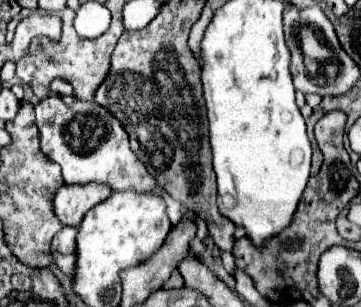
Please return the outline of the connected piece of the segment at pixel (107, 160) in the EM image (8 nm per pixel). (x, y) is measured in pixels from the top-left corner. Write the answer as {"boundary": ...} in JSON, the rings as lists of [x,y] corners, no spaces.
{"boundary":[[[51,95],[35,105],[35,123],[41,133],[41,151],[63,169],[65,183],[109,183],[115,191],[135,189],[135,191],[151,191],[155,189],[165,197],[167,215],[171,223],[179,223],[181,219],[181,203],[169,197],[155,181],[155,177],[147,171],[147,167],[137,159],[137,155],[129,147],[129,135],[121,121],[105,107],[95,101],[83,103],[73,101],[67,105],[59,95]]]}

